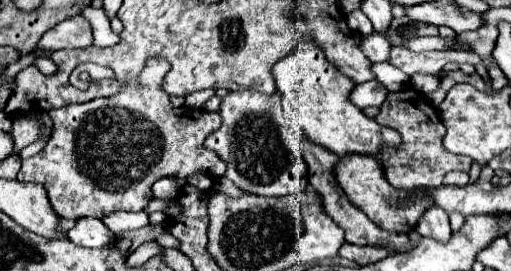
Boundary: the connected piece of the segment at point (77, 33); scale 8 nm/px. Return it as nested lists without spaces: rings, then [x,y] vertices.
[[[73,16],[59,26],[47,30],[39,40],[39,50],[63,50],[63,48],[87,48],[93,44],[91,24],[83,16]]]

